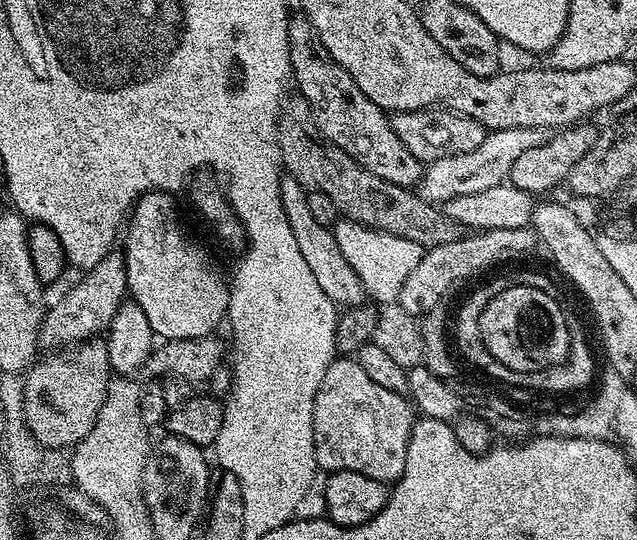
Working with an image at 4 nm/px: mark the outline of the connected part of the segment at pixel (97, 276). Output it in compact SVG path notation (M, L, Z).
M123 252L108 253L93 269L87 270L81 277L84 278L61 301L56 301L53 305L51 302L47 306L40 324L38 345L41 350L56 349L52 351L60 351L63 345L75 347L81 341L99 338L114 319L120 304L126 299L128 280L126 279L126 263Z

